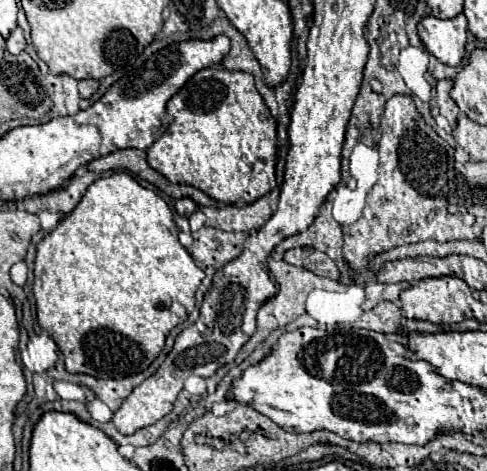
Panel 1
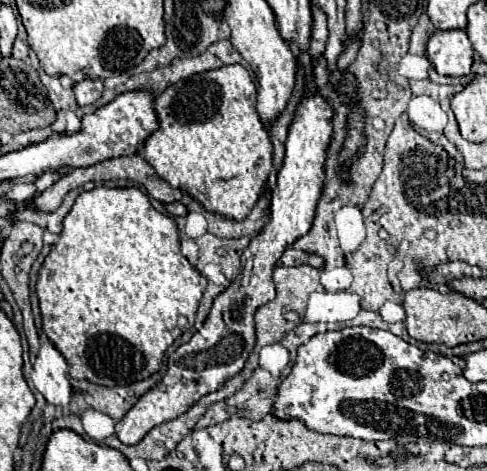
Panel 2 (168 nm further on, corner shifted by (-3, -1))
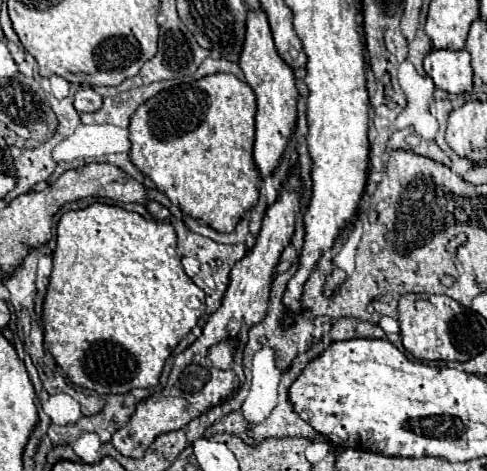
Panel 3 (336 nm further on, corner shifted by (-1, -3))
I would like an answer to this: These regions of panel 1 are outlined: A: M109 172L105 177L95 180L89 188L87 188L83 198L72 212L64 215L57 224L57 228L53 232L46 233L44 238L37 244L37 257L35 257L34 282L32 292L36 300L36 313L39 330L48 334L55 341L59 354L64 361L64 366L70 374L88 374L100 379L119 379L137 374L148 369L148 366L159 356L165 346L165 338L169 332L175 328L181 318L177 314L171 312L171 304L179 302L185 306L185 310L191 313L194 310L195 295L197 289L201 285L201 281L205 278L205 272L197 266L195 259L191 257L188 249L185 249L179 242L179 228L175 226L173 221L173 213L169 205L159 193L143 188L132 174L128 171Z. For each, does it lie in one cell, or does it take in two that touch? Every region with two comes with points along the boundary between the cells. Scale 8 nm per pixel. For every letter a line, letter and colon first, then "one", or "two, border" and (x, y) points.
A: one

